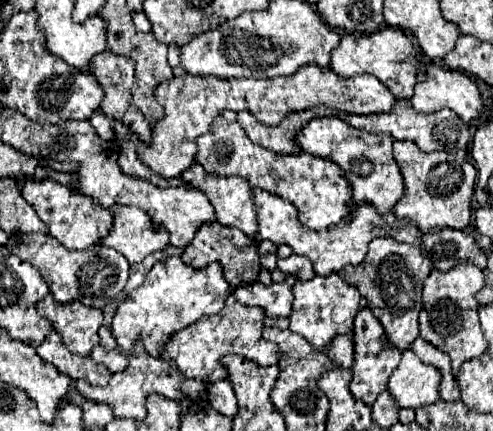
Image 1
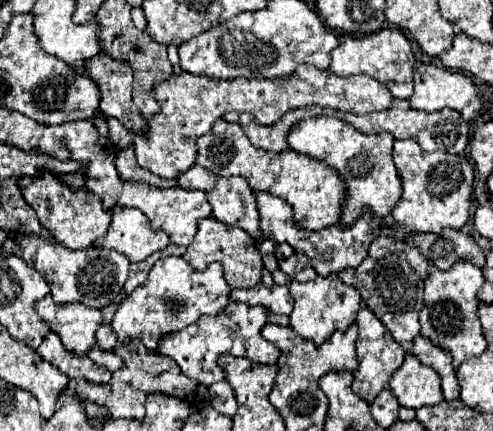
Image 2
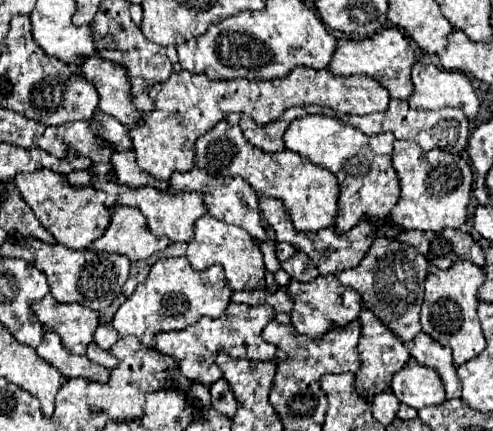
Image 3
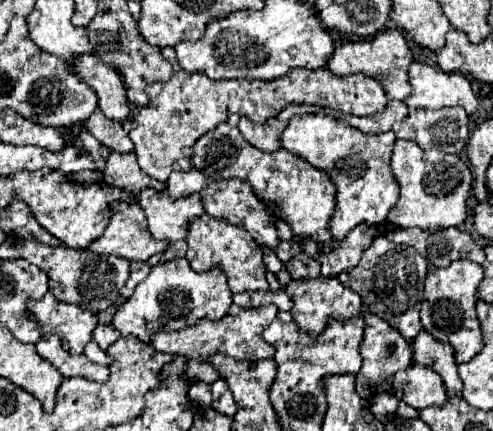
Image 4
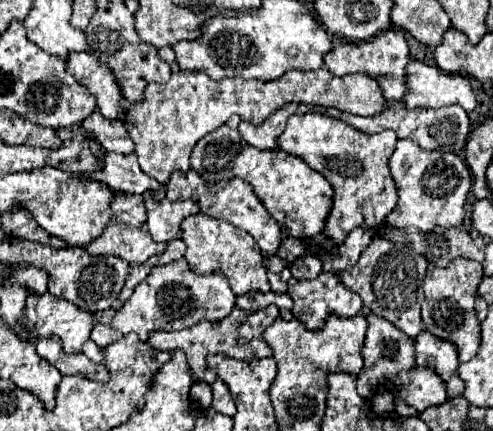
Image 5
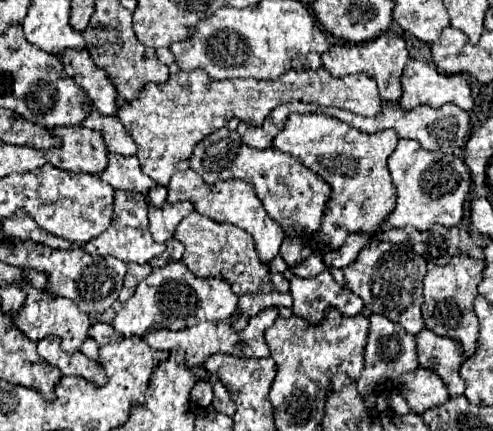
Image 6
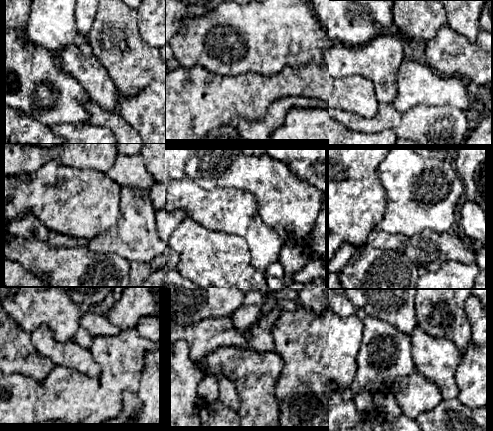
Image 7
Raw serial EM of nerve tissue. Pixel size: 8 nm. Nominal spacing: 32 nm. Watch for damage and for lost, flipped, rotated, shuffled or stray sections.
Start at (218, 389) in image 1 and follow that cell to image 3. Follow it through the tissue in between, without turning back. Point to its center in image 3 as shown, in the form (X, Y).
(222, 399)

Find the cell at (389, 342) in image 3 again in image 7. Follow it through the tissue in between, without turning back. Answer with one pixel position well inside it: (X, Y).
(385, 355)

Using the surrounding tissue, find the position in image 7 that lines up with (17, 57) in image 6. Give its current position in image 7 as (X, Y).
(23, 55)

